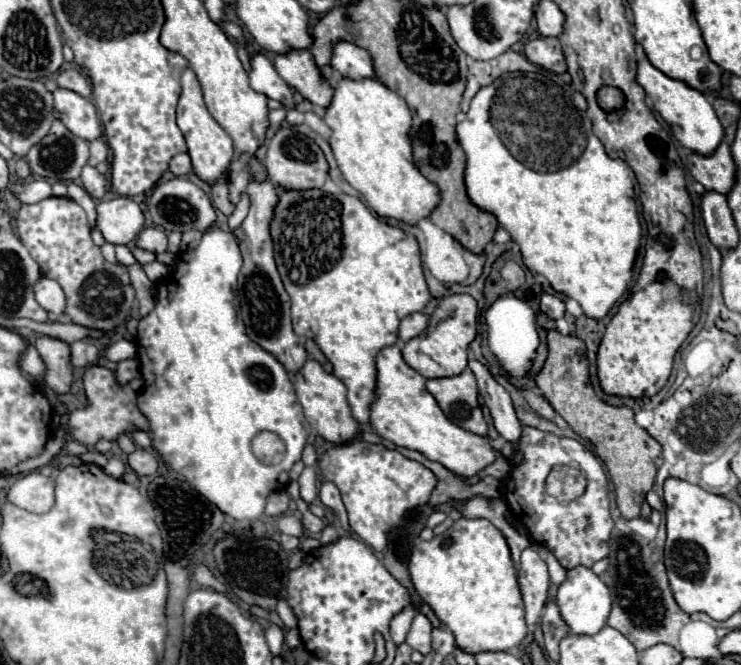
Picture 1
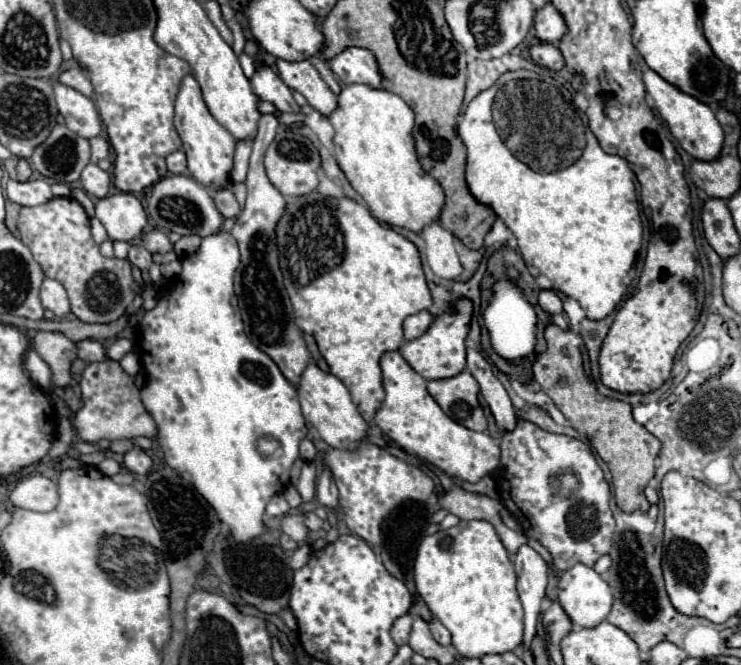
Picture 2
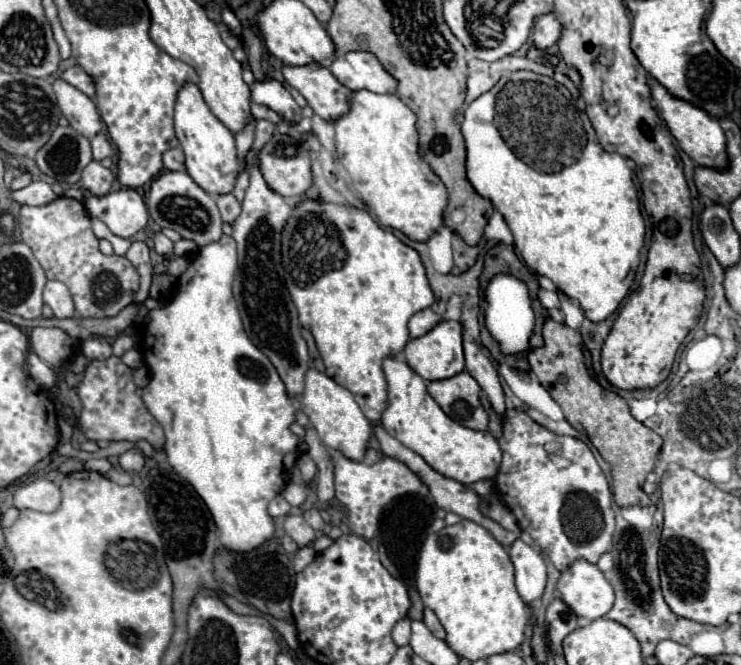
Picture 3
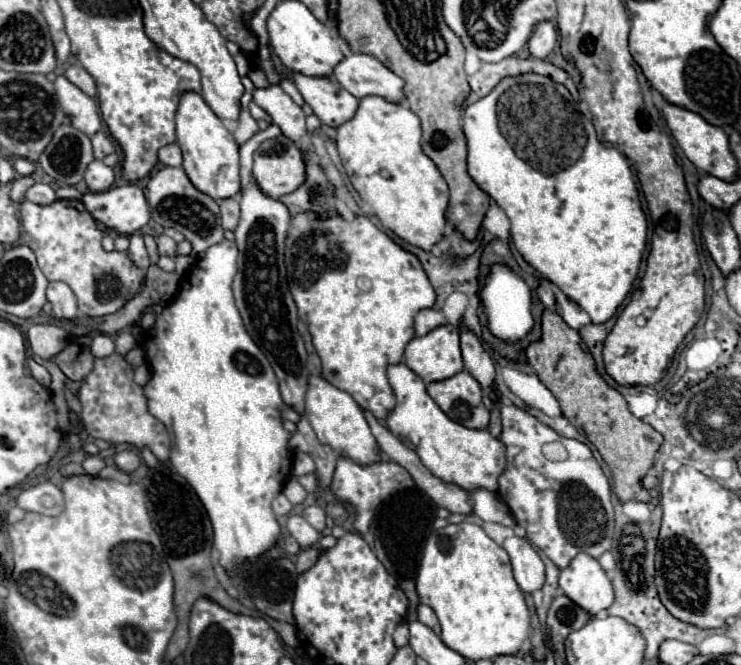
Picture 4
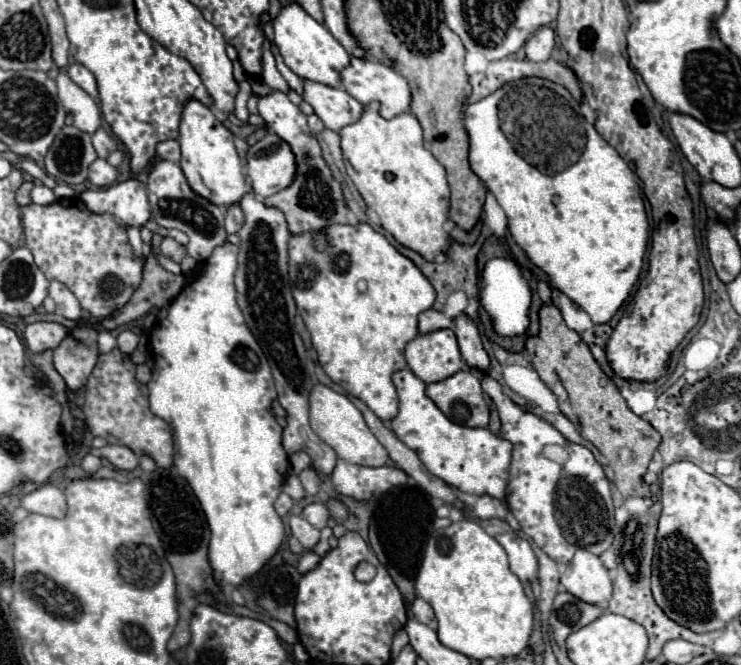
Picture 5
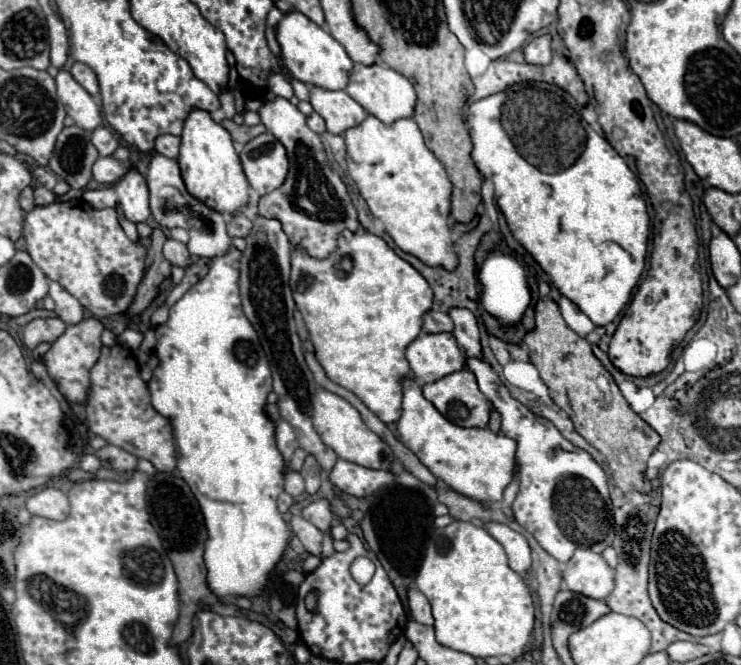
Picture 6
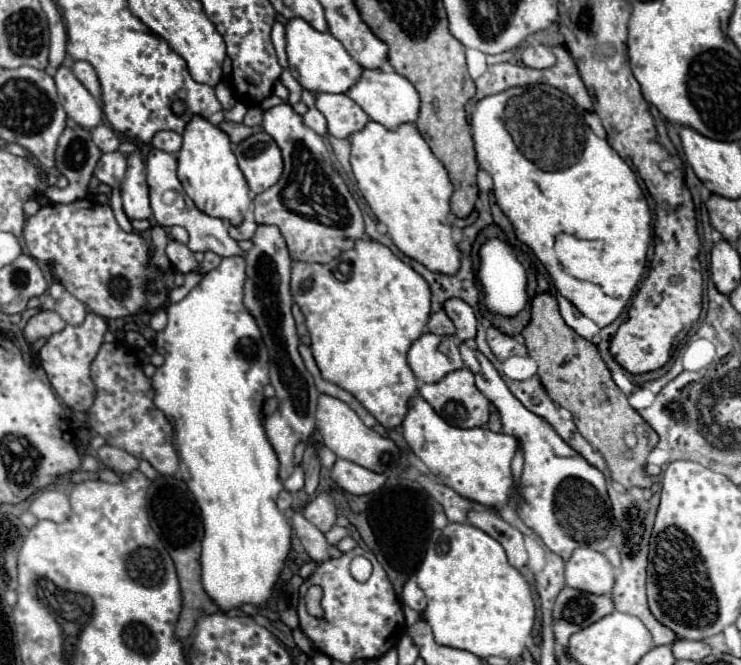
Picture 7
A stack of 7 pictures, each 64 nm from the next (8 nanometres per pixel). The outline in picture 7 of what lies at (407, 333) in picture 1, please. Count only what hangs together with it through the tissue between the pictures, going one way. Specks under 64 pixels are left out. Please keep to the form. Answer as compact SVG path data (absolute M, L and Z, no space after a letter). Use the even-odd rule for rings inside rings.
M436 312L436 314L430 316L428 330L432 334L448 334L448 336L454 336L456 334L456 326L452 324L452 320L444 312Z

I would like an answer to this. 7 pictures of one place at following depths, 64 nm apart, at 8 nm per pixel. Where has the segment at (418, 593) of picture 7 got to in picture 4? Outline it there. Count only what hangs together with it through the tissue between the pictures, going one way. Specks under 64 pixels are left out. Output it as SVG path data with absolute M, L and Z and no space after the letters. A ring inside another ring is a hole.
M418 604L418 620L422 624L426 624L428 628L432 628L436 634L440 634L440 624L438 624L438 618L434 614L434 610L426 604Z

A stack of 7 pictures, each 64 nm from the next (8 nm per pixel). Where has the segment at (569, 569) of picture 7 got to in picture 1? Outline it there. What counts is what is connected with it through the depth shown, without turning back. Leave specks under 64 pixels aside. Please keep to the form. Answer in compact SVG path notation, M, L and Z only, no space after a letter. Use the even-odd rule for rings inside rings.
M576 566L566 572L566 580L558 586L558 600L556 600L560 614L568 628L574 634L596 634L608 620L612 596L608 586L590 570L584 566Z

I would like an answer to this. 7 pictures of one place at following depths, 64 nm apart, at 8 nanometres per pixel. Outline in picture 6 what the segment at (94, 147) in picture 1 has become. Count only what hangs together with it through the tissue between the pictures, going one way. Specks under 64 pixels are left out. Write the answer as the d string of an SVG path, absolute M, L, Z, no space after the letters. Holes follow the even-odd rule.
M98 126L94 132L92 132L92 144L96 146L96 150L100 152L100 156L110 156L114 154L114 150L120 146L120 140L118 136L106 128L106 126Z

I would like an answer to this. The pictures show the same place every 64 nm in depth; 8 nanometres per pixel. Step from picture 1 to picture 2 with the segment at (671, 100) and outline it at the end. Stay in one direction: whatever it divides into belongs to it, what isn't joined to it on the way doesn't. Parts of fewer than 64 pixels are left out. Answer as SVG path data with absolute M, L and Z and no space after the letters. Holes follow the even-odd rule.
M654 70L644 72L644 84L646 84L648 96L654 100L654 108L666 120L666 124L668 124L672 136L678 140L678 144L696 160L716 160L716 156L720 156L724 132L722 132L722 126L718 124L714 112L706 104L698 102L696 98L680 92L676 86L662 80Z

